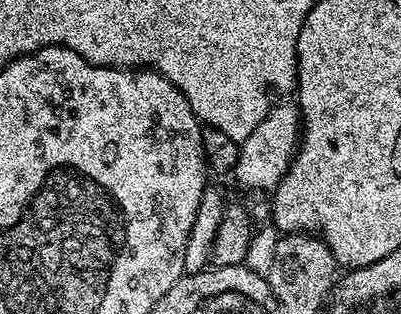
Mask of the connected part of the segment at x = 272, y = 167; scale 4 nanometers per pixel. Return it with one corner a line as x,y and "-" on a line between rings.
279,103
272,107
265,120
253,130
252,135
247,136
240,143
236,166
232,171
232,177
244,190
249,192
269,192
278,186
298,149
301,137
301,119
298,107
294,104

